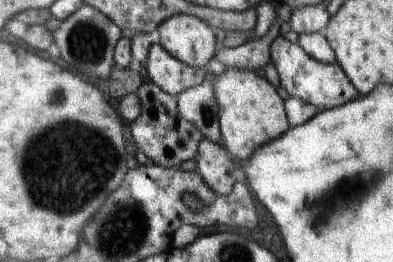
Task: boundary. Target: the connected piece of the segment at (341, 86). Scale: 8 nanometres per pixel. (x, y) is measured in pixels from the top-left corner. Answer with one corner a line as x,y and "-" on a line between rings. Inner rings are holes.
281,34
270,46
270,58
279,74
280,86
290,97
300,98
321,110
332,109
359,98
359,91
351,84
343,69
336,62
323,64
307,56
299,43
291,43

